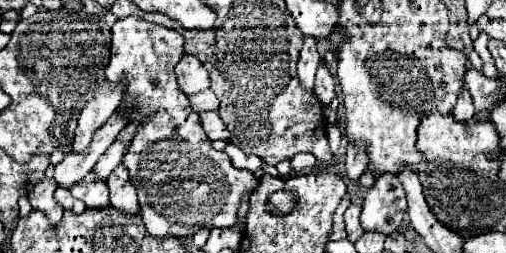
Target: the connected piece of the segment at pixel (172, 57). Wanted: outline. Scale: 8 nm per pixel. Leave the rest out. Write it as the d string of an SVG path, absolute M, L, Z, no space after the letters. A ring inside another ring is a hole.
M139 17L119 19L111 27L111 33L111 61L105 69L107 81L125 83L123 99L129 99L129 95L137 95L137 99L141 99L141 111L137 111L133 119L141 119L143 123L141 127L137 127L133 143L129 143L129 147L125 149L123 165L129 171L133 187L137 189L141 219L147 231L157 237L191 237L199 229L233 227L237 223L237 209L241 205L241 197L249 191L255 191L259 179L249 169L235 169L226 153L215 151L211 147L211 139L201 129L199 115L191 111L187 95L179 91L173 67L183 55L183 37L175 29L167 29Z

